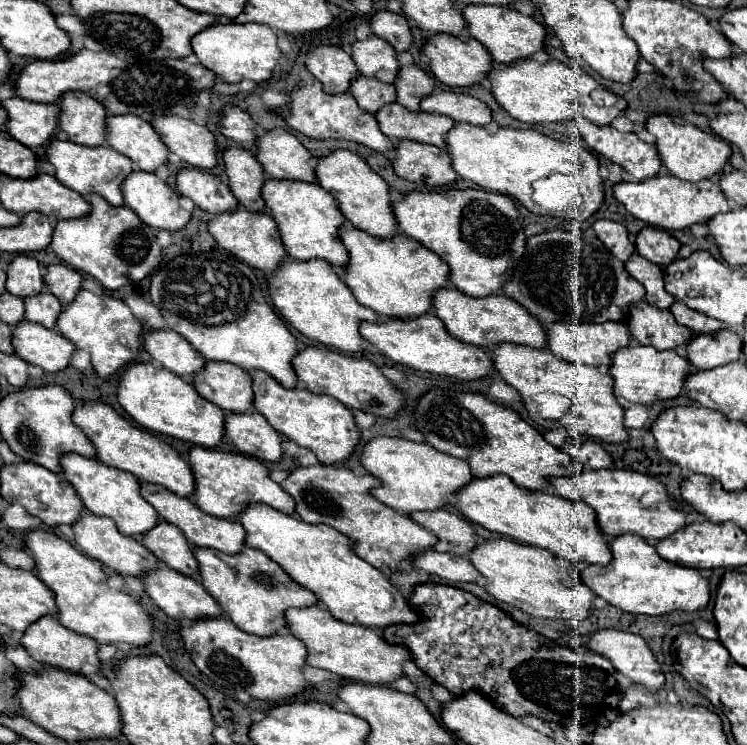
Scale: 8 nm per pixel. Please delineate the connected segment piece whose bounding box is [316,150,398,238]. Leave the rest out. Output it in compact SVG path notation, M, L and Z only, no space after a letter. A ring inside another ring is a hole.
M348 150L332 152L328 158L322 158L318 162L316 176L320 186L332 192L334 198L338 198L340 210L344 212L344 216L352 226L356 226L358 230L364 230L374 238L392 238L398 232L388 184L370 166L366 166L356 154Z

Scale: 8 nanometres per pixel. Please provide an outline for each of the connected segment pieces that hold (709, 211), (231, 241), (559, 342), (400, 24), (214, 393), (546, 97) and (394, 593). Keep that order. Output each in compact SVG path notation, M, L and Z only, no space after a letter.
M660 174L648 178L640 184L622 182L614 186L614 196L618 202L626 206L626 210L644 220L650 226L658 226L664 230L684 230L692 224L706 224L720 212L730 212L730 204L720 190L716 180L700 180L700 182L684 182L670 174Z
M238 206L238 210L234 210L234 212L214 216L214 220L210 220L210 224L208 224L208 232L214 236L214 240L218 242L220 248L228 250L230 254L234 254L238 260L246 262L248 266L254 266L254 268L260 268L266 272L276 272L280 262L286 260L286 256L288 256L286 248L282 244L282 238L280 238L280 230L270 214L248 212L246 208Z
M558 322L548 330L548 350L572 364L586 366L610 366L612 354L620 348L630 346L632 336L628 326L622 322L606 322L606 324L580 324L580 322Z
M382 10L372 18L372 30L378 38L384 38L396 52L406 52L412 46L412 32L408 20L400 14Z
M208 362L204 370L194 376L194 388L198 394L212 404L220 406L226 412L250 412L254 408L254 392L252 392L252 376L238 366L228 366L228 362Z
M528 58L512 66L496 66L488 74L488 78L492 82L492 94L500 102L500 106L512 118L520 122L528 122L528 124L576 122L578 118L588 118L600 126L606 126L614 118L618 118L622 110L626 110L628 106L626 100L620 96L614 106L598 106L590 94L602 86L592 76L588 76L584 70L570 68L556 60L540 64L534 58Z
M250 504L250 508L240 514L238 522L246 528L246 546L258 548L274 562L280 562L280 566L288 570L288 576L300 582L300 586L312 590L318 596L320 606L330 610L334 618L368 628L418 622L418 614L408 606L408 600L398 588L392 586L380 570L356 556L354 542L338 530L320 524L306 524L300 518L282 514L264 504Z

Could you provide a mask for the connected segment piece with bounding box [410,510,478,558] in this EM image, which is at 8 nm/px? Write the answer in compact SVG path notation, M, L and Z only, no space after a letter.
M434 510L410 516L414 522L432 530L438 536L438 544L434 546L436 552L448 552L454 556L468 558L468 554L478 544L478 536L474 532L472 522L458 514L452 514L448 510Z

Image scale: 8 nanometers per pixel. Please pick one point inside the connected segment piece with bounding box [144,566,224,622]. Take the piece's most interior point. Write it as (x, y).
(182, 598)

